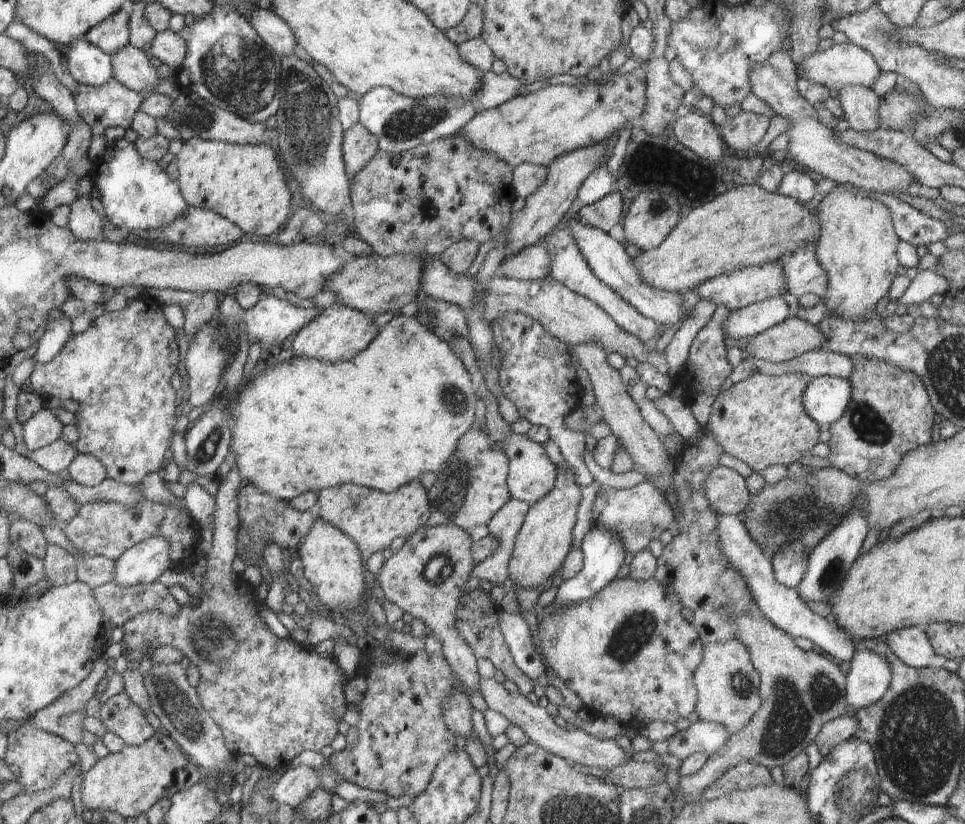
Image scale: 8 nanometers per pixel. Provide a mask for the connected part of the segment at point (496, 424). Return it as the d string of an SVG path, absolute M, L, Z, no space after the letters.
M486 388L481 390L480 398L485 402L487 413L485 414L485 424L489 437L496 443L505 445L505 455L509 460L509 471L507 474L507 487L510 491L511 498L515 498L531 505L533 502L540 500L544 495L550 492L554 486L557 466L550 461L550 457L544 449L544 445L534 442L526 435L514 433L509 424L502 418L497 406L497 400L492 393Z

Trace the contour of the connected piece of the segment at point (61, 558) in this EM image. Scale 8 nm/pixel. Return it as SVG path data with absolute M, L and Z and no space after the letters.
M49 543L46 556L43 558L44 578L53 587L73 583L77 580L75 561L76 558L72 553L54 543Z

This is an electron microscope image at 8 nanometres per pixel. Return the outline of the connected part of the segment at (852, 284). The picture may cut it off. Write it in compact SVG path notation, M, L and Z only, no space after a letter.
M848 183L839 184L835 190L828 192L819 202L816 212L820 232L815 242L815 255L827 272L827 289L822 300L829 309L839 314L838 317L865 321L872 311L880 311L882 308L898 270L899 263L895 254L900 240L895 233L892 213L884 203Z

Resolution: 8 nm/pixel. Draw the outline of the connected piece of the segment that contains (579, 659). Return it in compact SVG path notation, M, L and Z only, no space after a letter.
M628 576L616 577L591 599L581 603L558 608L555 607L554 603L550 603L546 607L544 618L538 625L540 644L538 644L537 652L542 658L546 658L548 666L557 672L557 675L565 682L566 686L580 696L585 710L592 714L593 717L614 716L620 723L634 722L636 720L636 722L645 722L647 724L660 719L675 724L679 718L688 718L688 715L695 709L697 688L694 684L694 671L702 662L704 645L693 623L689 623L682 617L682 608L679 596L675 595L671 588L664 587L654 577L645 581L637 581Z

